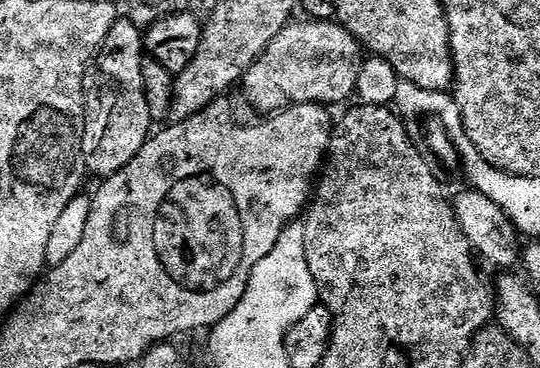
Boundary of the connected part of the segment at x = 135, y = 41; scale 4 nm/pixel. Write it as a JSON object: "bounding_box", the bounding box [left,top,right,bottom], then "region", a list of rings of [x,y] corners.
{"bounding_box":[83,17,155,177],"region":[[[127,17],[118,18],[115,25],[111,25],[111,33],[107,33],[107,37],[103,41],[103,45],[97,51],[95,56],[95,71],[101,74],[101,88],[98,91],[90,90],[85,96],[85,132],[83,133],[83,161],[85,162],[85,170],[90,176],[101,175],[100,177],[108,177],[119,173],[119,169],[123,169],[134,157],[139,153],[139,149],[143,149],[143,145],[149,139],[151,128],[155,121],[151,117],[151,109],[147,109],[147,97],[143,93],[143,61],[147,57],[145,49],[145,41],[143,38],[142,28],[137,27]]]}

